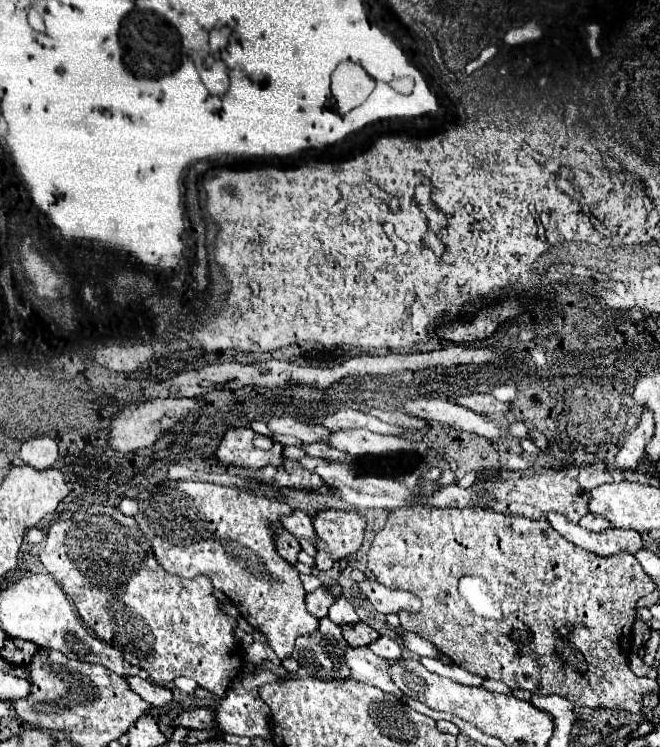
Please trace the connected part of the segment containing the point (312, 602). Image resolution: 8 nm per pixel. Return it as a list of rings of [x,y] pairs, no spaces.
[[[340,583],[334,585],[320,585],[316,591],[306,594],[306,606],[308,611],[322,619],[328,615],[328,607],[342,595],[342,587]]]

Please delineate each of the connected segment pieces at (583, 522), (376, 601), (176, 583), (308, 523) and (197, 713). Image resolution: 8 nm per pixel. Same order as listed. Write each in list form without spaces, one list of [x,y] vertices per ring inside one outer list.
[[[588,513],[586,517],[580,519],[580,527],[588,529],[588,531],[594,531],[594,533],[600,533],[600,531],[610,529],[610,523],[606,523],[606,519],[602,519],[600,515],[592,515],[592,513]]]
[[[362,581],[358,589],[366,595],[366,599],[374,605],[376,611],[380,613],[400,613],[400,611],[410,611],[418,613],[420,611],[420,599],[418,595],[410,591],[396,591],[380,585],[378,581]]]
[[[70,505],[66,517],[60,517],[48,531],[40,561],[60,583],[62,591],[74,601],[82,621],[106,643],[118,647],[124,659],[148,671],[150,679],[166,685],[180,675],[192,677],[206,691],[224,697],[230,685],[230,663],[240,663],[240,645],[232,637],[236,621],[224,615],[212,595],[212,585],[204,577],[180,579],[166,573],[154,559],[150,543],[142,531],[108,531],[98,521],[102,507]]]
[[[294,511],[292,515],[282,517],[282,525],[286,531],[290,531],[294,537],[306,537],[308,541],[312,541],[316,545],[318,535],[316,529],[312,525],[312,519],[304,513],[304,511]]]
[[[192,709],[176,717],[174,725],[184,725],[190,729],[216,729],[216,715],[210,709]]]

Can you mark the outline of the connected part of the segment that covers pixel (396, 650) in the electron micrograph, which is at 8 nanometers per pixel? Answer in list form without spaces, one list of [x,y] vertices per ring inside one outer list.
[[[380,637],[378,641],[374,641],[374,643],[370,645],[370,649],[372,649],[376,655],[380,655],[380,657],[384,657],[384,659],[388,659],[388,661],[398,661],[400,655],[402,655],[400,645],[398,645],[394,639],[390,639],[390,637]]]

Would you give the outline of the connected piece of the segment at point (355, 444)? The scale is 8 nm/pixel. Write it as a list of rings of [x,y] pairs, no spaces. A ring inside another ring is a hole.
[[[340,429],[332,433],[332,437],[328,439],[328,445],[352,457],[390,455],[390,453],[400,453],[402,445],[406,445],[406,439],[378,435],[368,429]]]

